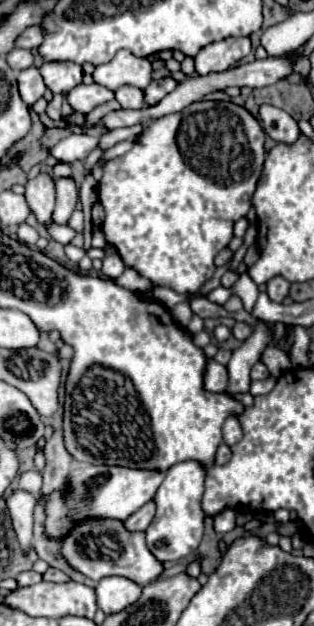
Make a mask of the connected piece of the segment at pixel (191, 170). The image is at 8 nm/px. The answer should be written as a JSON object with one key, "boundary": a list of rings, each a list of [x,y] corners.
{"boundary":[[[198,101],[198,103],[192,103],[190,107],[174,113],[174,115],[164,115],[164,117],[156,119],[154,123],[148,125],[148,129],[144,129],[136,137],[136,143],[128,153],[124,153],[118,159],[108,161],[106,167],[104,167],[104,177],[98,183],[98,201],[104,205],[104,211],[106,211],[106,217],[104,217],[104,223],[102,223],[102,231],[106,235],[106,241],[120,253],[124,265],[138,271],[138,275],[150,279],[152,287],[168,287],[176,293],[196,293],[196,291],[200,291],[202,285],[208,279],[212,279],[212,275],[216,271],[216,265],[214,265],[216,253],[222,251],[224,247],[228,247],[228,243],[232,241],[234,223],[240,217],[246,217],[246,213],[250,211],[250,199],[252,199],[252,193],[254,193],[256,183],[260,179],[264,157],[266,157],[264,131],[260,127],[260,123],[244,107],[234,105],[230,101]]]}

